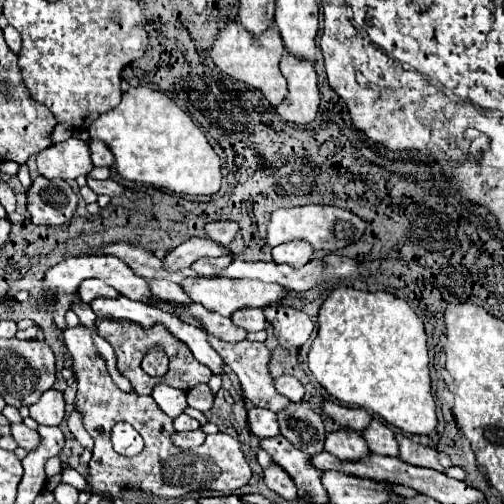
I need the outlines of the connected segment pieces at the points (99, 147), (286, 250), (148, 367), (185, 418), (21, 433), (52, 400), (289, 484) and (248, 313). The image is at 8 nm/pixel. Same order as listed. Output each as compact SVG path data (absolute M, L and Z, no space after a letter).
M90 141L88 145L90 145L90 159L92 159L94 167L104 167L104 165L110 167L114 163L114 157L112 157L110 149L104 143Z
M290 241L272 249L272 259L276 263L286 263L294 269L304 267L308 261L312 261L312 255L314 251L306 241Z
M150 349L142 359L142 371L148 375L164 375L168 367L168 357L160 349Z
M182 413L182 415L178 415L174 419L174 429L176 431L188 431L188 429L198 429L198 427L200 427L200 421L190 417L190 415L186 415L186 413Z
M24 423L12 425L12 437L16 439L18 447L22 447L26 451L30 451L30 449L34 449L34 445L38 445L38 431L28 429Z
M48 389L40 397L40 401L30 407L30 417L34 417L40 425L54 425L54 415L58 419L62 419L64 399L62 399L60 391L56 391L56 395L54 395L54 389Z
M282 467L264 469L264 483L268 485L268 489L272 489L274 493L278 493L280 497L284 497L288 501L298 501L300 499L294 481L290 479L290 475Z
M238 309L238 313L230 315L232 323L244 331L260 331L266 327L266 319L262 309Z

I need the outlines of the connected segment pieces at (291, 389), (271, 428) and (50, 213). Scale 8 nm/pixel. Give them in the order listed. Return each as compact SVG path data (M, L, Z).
M282 375L282 377L278 377L274 383L276 383L276 391L278 391L280 395L288 397L290 401L298 403L298 401L304 399L306 389L304 389L304 385L302 385L296 377L292 377L292 375Z
M252 407L248 411L248 415L246 415L246 423L248 423L250 433L256 435L256 437L274 437L274 435L280 435L276 413L272 413L268 409Z
M38 177L26 191L26 209L34 225L62 225L74 215L76 205L76 193L62 179Z

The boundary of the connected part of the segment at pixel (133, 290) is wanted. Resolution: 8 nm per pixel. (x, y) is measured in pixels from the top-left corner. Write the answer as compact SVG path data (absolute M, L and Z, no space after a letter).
M80 255L80 257L68 257L64 261L60 261L58 265L50 267L46 273L44 273L44 279L42 279L42 289L46 291L46 295L72 295L78 291L78 285L86 279L92 279L92 277L98 277L102 279L104 283L112 285L114 289L118 289L124 297L128 299L138 299L138 301L146 301L150 305L156 305L164 311L166 305L152 297L150 295L150 289L148 289L148 283L142 279L142 277L134 277L134 273L130 273L130 267L128 265L122 265L122 261L118 261L118 257L98 257L98 255Z

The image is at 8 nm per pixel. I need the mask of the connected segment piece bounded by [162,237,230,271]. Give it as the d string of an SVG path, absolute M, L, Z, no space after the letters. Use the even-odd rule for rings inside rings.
M192 237L188 241L184 241L182 245L170 249L164 257L162 257L162 265L166 265L166 269L170 271L178 271L184 267L190 267L196 259L200 257L220 257L220 255L228 255L230 251L210 239L198 239Z

